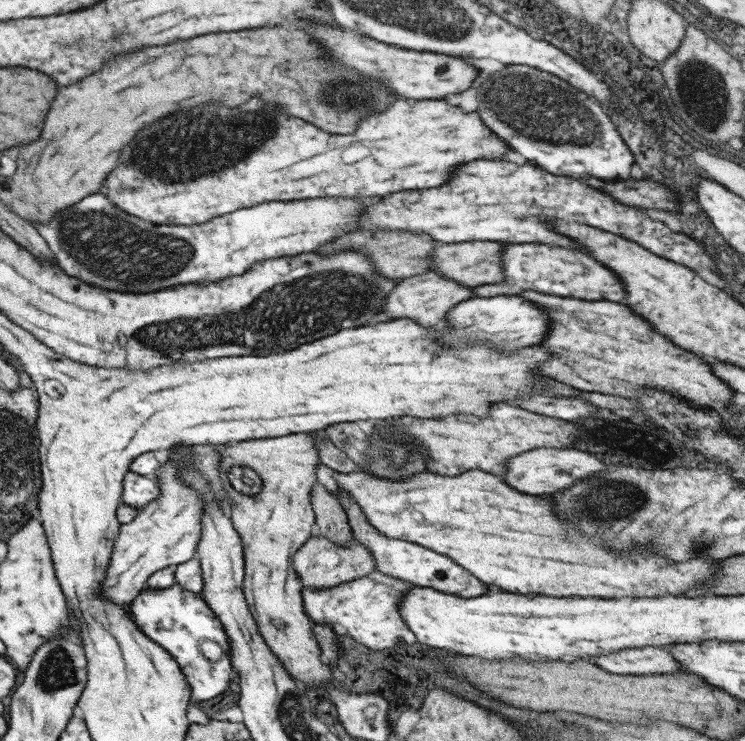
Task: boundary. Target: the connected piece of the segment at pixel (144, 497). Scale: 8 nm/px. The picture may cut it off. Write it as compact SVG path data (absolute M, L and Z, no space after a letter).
M128 471L123 479L122 503L132 508L142 508L160 495L156 477L144 477Z

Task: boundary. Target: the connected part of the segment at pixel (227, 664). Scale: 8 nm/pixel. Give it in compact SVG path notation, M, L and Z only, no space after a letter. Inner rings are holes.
M176 582L162 590L145 588L128 608L140 630L176 659L196 702L210 700L228 688L234 675L228 634L198 593L190 592Z

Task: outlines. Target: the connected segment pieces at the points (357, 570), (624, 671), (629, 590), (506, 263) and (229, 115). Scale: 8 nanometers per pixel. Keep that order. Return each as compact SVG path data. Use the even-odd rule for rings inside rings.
M317 531L296 551L293 560L294 570L296 570L298 578L302 580L303 588L316 588L316 590L334 588L338 584L362 578L376 571L376 562L372 558L370 550L362 542L358 542L354 538L350 546L342 548L318 534Z
M654 646L626 648L608 655L592 655L588 659L610 674L638 676L683 672L668 649Z
M325 464L316 466L317 482L328 492L338 497L338 489L342 488L354 498L354 502L366 514L370 526L374 526L386 538L398 538L415 542L452 558L464 570L482 580L484 583L495 584L501 590L520 594L540 594L560 597L598 597L603 599L621 599L624 597L656 598L666 595L685 595L696 587L706 587L710 579L716 579L716 569L720 561L710 558L704 552L694 552L684 562L672 562L660 554L650 554L652 548L644 552L630 552L626 558L618 558L610 548L604 548L602 538L582 536L576 532L578 528L558 520L554 500L548 496L532 496L524 494L507 486L500 477L487 472L472 469L448 476L433 474L430 471L420 471L403 480L379 478L366 471L339 473Z
M539 242L508 243L502 249L502 272L505 280L496 284L482 284L474 288L474 297L494 297L498 295L516 295L520 291L534 290L542 294L562 298L577 298L585 301L623 302L626 290L620 278L596 262L592 256L580 250L567 249L558 245Z
M252 96L248 102L236 106L236 108L224 108L224 104L216 104L216 102L208 102L208 104L200 104L198 108L188 108L188 110L178 110L170 116L164 116L162 120L152 122L150 126L140 129L140 132L134 135L132 142L128 142L118 156L116 168L108 174L106 178L106 198L110 200L112 206L120 208L122 212L136 216L139 220L154 224L162 224L166 226L190 226L194 224L202 224L212 221L220 215L234 212L243 208L250 208L264 202L272 201L294 201L294 200L311 200L312 198L366 198L372 197L375 200L386 197L389 194L402 192L402 190L424 190L432 187L439 187L442 183L452 179L454 169L460 163L468 163L472 160L500 160L508 152L510 146L498 138L478 116L478 110L468 110L464 113L460 107L444 104L444 99L420 100L420 102L406 102L399 99L392 103L392 106L386 107L382 112L368 111L366 115L362 115L360 123L352 134L330 134L320 130L318 126L312 126L300 118L290 116L284 108L280 106L270 106L266 102L262 102L260 98Z

